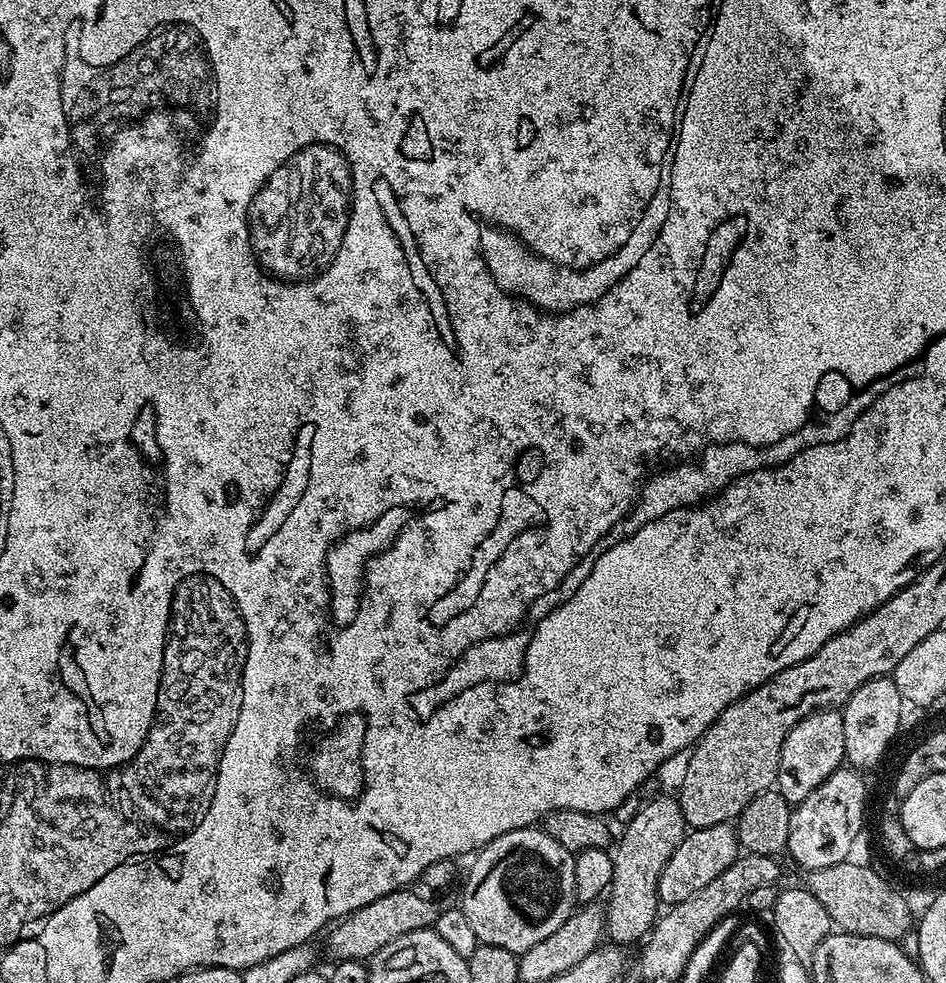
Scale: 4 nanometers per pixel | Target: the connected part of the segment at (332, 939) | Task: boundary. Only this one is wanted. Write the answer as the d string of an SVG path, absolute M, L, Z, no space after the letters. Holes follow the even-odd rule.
M411 887L399 888L397 892L386 894L344 917L327 933L328 952L333 961L363 960L371 961L373 956L382 950L394 938L402 938L402 934L410 934L414 930L431 928L435 925L442 911L441 905L427 900L420 892L412 892ZM332 932L332 933L331 933Z

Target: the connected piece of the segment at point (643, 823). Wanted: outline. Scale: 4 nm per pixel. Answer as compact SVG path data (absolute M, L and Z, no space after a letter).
M667 794L654 797L642 806L642 810L638 810L638 814L634 814L629 824L623 825L621 832L624 833L621 836L619 833L612 852L614 874L612 887L606 896L606 936L613 945L629 946L635 940L638 942L647 937L656 923L658 878L662 878L662 870L666 862L670 862L670 854L678 850L686 835L686 825L677 797Z

